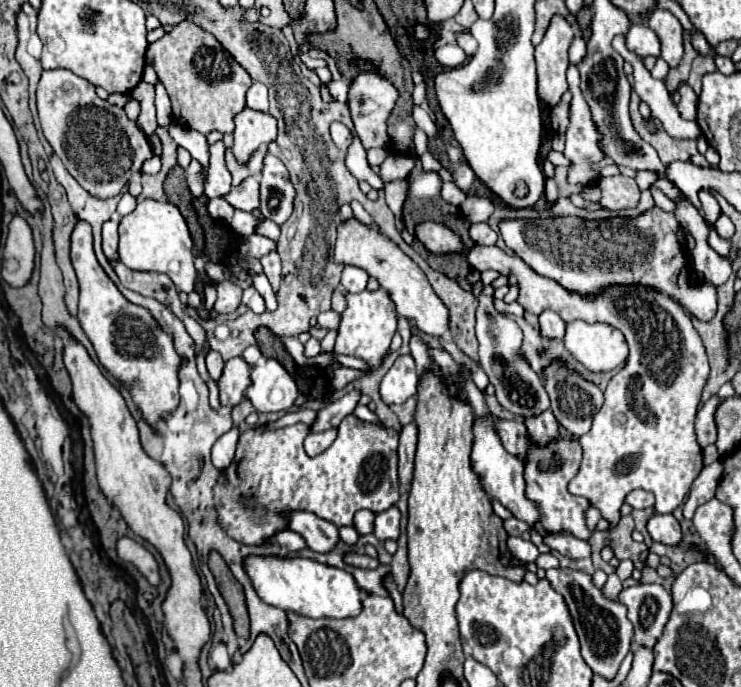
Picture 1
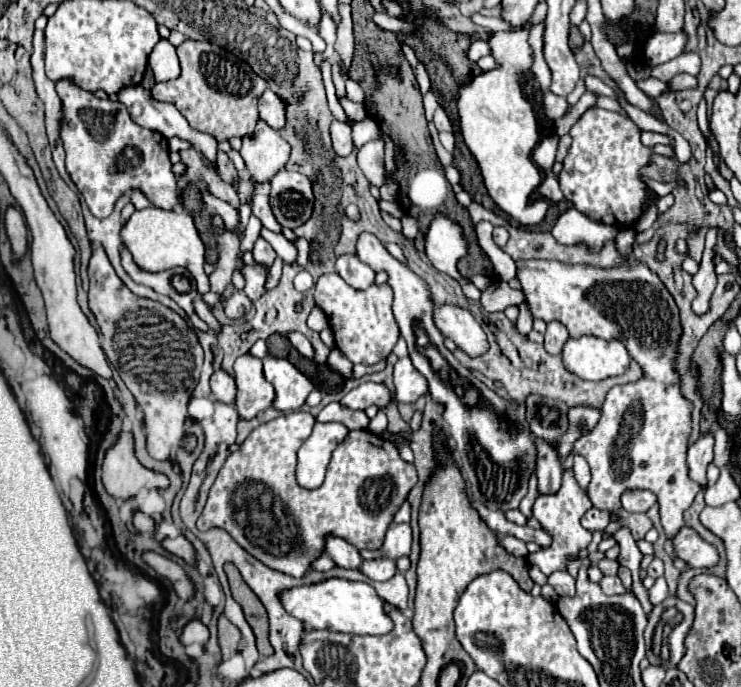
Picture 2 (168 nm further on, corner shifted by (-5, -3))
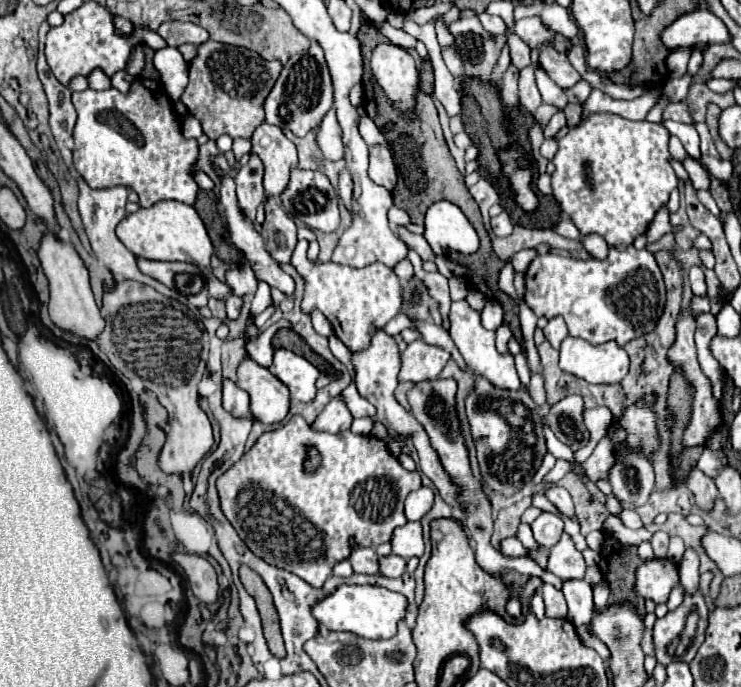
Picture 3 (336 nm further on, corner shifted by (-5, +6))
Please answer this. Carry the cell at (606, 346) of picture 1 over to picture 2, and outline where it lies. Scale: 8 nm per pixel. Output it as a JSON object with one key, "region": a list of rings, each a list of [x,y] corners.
{"region":[[[598,337],[568,339],[562,349],[564,367],[584,381],[602,381],[624,375],[630,357],[626,347],[618,341],[604,341]]]}

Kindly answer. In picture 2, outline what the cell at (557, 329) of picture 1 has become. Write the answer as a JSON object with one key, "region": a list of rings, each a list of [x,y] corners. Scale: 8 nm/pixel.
{"region":[[[552,321],[552,323],[548,323],[548,329],[546,329],[546,335],[544,335],[544,345],[546,345],[546,351],[550,353],[550,355],[558,355],[558,351],[562,351],[562,347],[564,347],[564,343],[568,341],[568,331],[566,331],[566,327],[562,325],[562,323],[558,323],[558,321]]]}

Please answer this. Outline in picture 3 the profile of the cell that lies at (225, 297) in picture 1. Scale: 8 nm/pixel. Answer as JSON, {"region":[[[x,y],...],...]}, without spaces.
{"region":[[[230,294],[230,296],[226,298],[226,312],[228,312],[228,318],[232,318],[232,320],[238,318],[240,308],[242,308],[242,298]]]}

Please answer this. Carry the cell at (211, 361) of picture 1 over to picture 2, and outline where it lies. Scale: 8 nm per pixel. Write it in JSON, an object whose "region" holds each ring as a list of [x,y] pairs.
{"region":[[[222,369],[216,371],[210,379],[212,393],[220,403],[234,403],[236,401],[236,383],[230,375],[226,375]]]}

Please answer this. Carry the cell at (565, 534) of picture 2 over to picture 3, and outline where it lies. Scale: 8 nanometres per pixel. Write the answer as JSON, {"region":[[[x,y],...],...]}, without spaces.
{"region":[[[562,534],[556,546],[550,548],[548,556],[548,570],[556,574],[562,580],[568,578],[584,578],[586,564],[582,558],[582,552],[576,550],[574,540],[568,534]]]}

